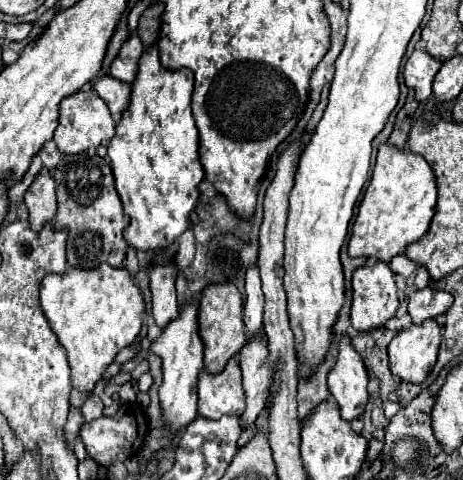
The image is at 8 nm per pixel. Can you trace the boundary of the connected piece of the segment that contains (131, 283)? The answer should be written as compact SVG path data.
M108 263L96 269L68 267L66 273L50 273L40 285L40 305L62 347L68 351L72 383L82 393L90 393L116 353L128 347L142 329L146 303L134 275Z

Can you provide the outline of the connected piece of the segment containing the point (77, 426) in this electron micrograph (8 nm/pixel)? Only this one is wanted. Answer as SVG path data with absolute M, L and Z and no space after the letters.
M72 409L72 411L70 411L70 417L68 417L68 421L66 421L66 427L64 427L66 443L68 443L70 449L74 449L74 441L76 441L76 437L78 437L82 425L84 425L82 411L80 411L80 409Z

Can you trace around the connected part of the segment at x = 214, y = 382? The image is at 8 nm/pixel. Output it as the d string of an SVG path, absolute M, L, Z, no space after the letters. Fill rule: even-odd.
M232 357L224 371L220 373L210 373L210 371L200 371L198 375L198 413L208 417L208 419L220 419L222 415L228 413L242 413L246 405L246 395L242 389L242 371L240 363L236 357Z

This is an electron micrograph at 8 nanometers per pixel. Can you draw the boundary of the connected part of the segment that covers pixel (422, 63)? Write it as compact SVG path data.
M416 49L404 67L404 83L416 91L418 101L426 101L432 95L432 79L442 67L440 59L434 59L430 53Z

